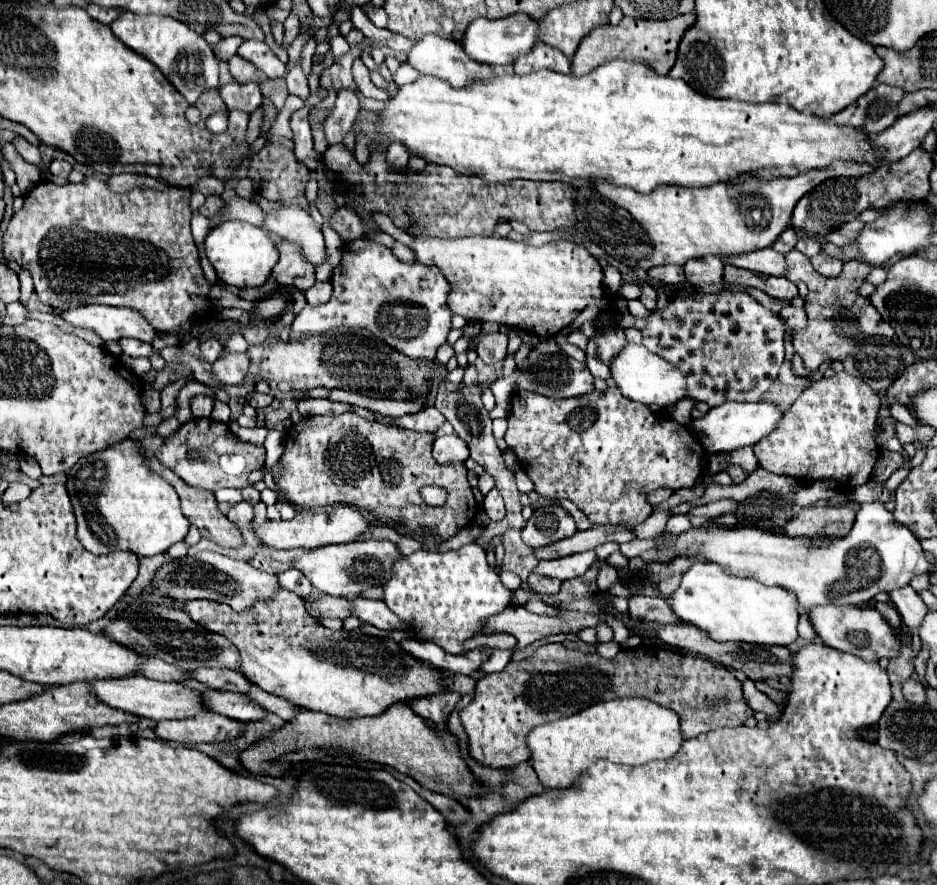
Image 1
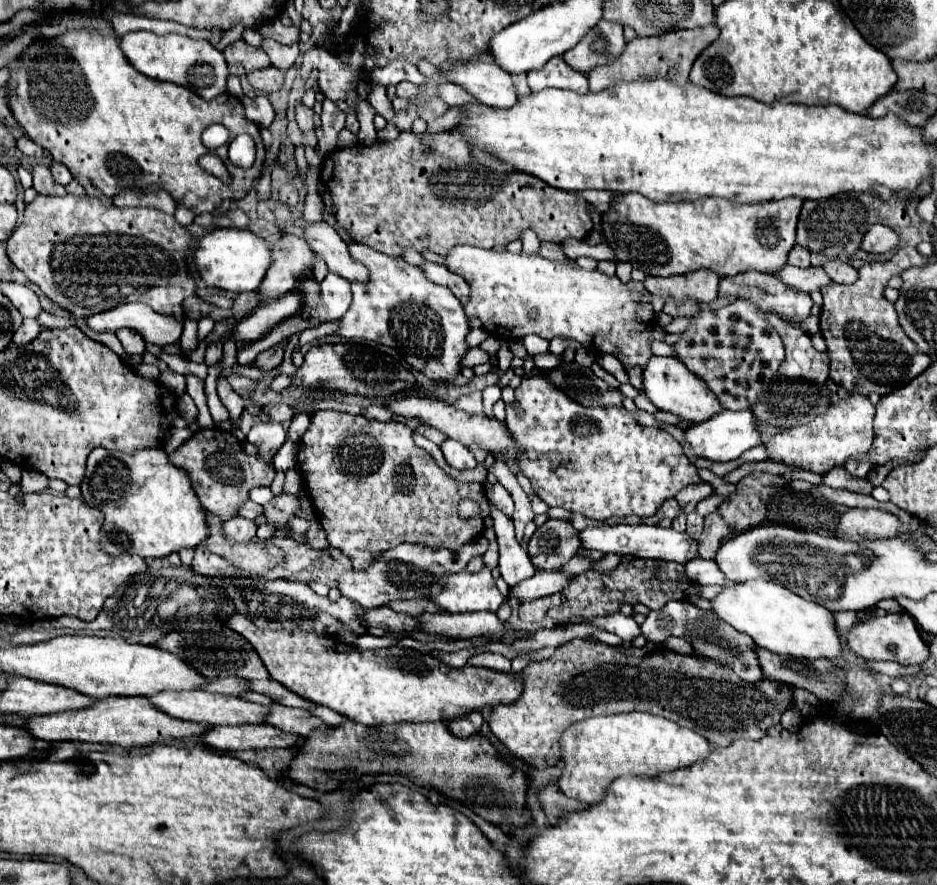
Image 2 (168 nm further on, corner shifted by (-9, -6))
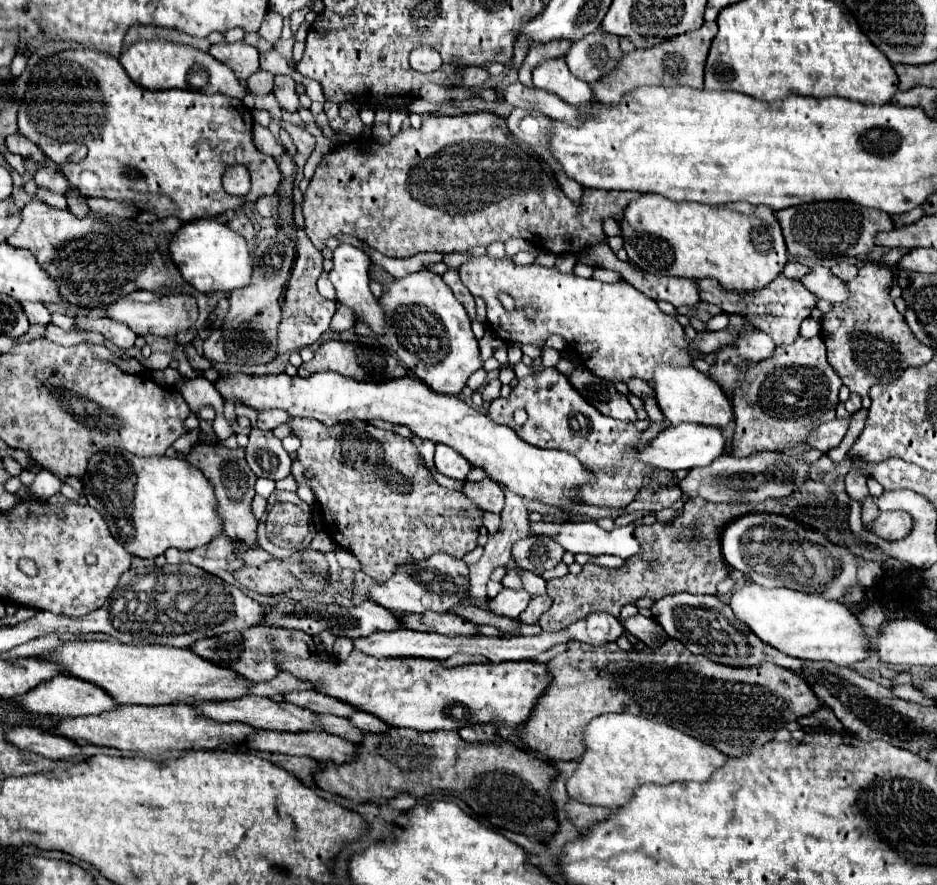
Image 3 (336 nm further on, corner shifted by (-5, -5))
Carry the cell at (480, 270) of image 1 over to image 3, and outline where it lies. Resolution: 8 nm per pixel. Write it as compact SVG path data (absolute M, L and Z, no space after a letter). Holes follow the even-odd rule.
M470 256L458 272L472 296L486 302L488 326L494 332L500 332L502 328L500 338L506 342L542 346L548 336L560 334L568 344L578 348L584 360L594 356L594 368L590 368L590 372L606 380L622 382L628 382L630 378L650 382L652 372L660 362L670 362L674 366L692 364L682 326L672 316L660 312L654 300L638 292L626 280L606 284L594 278L564 274L556 268L546 268L540 264L522 266L512 262L508 256L502 260L490 256ZM500 292L514 298L516 306L512 312L498 300ZM526 304L538 308L532 322L522 314Z

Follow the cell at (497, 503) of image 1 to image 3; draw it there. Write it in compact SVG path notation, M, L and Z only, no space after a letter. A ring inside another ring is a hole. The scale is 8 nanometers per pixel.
M484 478L480 482L466 482L464 484L464 494L478 504L478 508L486 512L500 514L504 508L504 492L502 486L490 478Z

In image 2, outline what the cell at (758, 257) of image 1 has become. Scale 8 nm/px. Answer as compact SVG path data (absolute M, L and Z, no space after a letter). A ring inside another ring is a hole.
M784 265L784 269L780 269L780 273L776 273L778 279L786 281L786 285L804 291L804 293L812 293L812 291L820 291L822 287L832 285L832 279L826 275L826 271L822 267L790 267Z

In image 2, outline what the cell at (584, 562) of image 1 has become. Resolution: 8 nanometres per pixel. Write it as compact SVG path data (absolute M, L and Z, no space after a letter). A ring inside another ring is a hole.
M538 569L534 573L534 577L520 581L518 585L510 587L510 597L516 597L520 603L528 603L540 597L548 597L554 595L558 591L564 589L564 585L570 581L572 577L562 575L560 571L542 571Z

